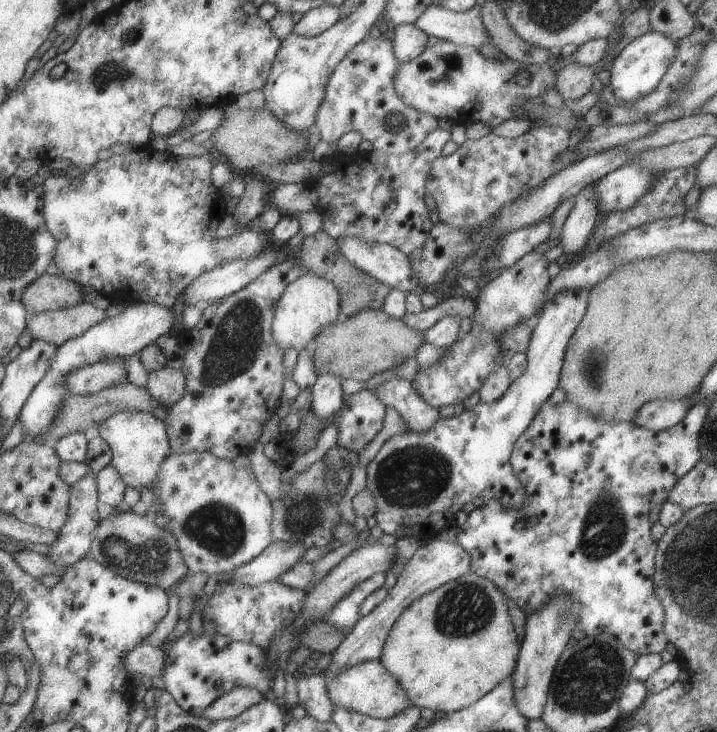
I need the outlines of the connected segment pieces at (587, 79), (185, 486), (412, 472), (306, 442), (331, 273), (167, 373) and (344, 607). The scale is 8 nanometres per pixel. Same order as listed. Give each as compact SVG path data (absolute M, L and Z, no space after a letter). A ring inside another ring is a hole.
M571 61L564 62L555 76L555 90L563 100L582 98L593 86L593 79L597 77L595 68L577 64Z
M171 450L159 464L151 490L159 502L157 516L169 518L165 526L175 536L177 548L191 573L203 572L219 576L227 574L231 569L255 558L267 544L272 542L271 501L259 489L251 470L237 467L233 461L215 458L207 453L199 454L195 450L183 454Z
M581 288L581 290L575 290L574 293L566 293L566 292L557 292L557 294L553 294L553 298L549 298L549 300L545 301L538 316L532 322L532 331L529 339L529 344L527 347L527 352L524 352L526 355L526 368L525 371L519 376L519 378L515 378L513 382L509 383L507 390L503 393L501 398L497 400L493 400L493 402L484 402L477 403L473 408L469 408L469 410L465 409L458 416L453 416L451 418L440 418L433 424L429 430L419 432L419 434L413 434L413 432L407 432L401 434L394 434L390 436L385 442L381 445L381 448L375 453L373 460L368 462L365 466L366 470L366 486L365 488L373 494L373 498L375 500L376 509L374 512L374 517L376 520L377 526L382 530L383 534L391 534L394 538L403 538L403 537L411 537L415 538L415 540L419 541L420 545L427 544L428 539L432 539L436 537L440 530L456 526L454 524L454 516L457 510L461 510L463 508L463 504L466 502L471 502L475 496L481 496L483 501L488 501L489 498L497 498L499 502L501 502L501 506L505 508L519 508L521 504L523 504L523 498L525 498L526 494L521 490L521 484L519 484L519 480L515 476L514 470L511 468L510 464L510 454L513 444L515 444L515 439L519 438L519 434L529 426L529 422L531 422L531 418L535 416L535 412L539 410L539 406L543 404L543 402L547 401L549 395L555 388L558 387L558 378L559 373L562 367L563 357L565 354L565 349L567 348L567 343L569 338L573 332L575 332L575 327L579 324L579 321L583 318L587 308L587 295L589 294L589 289Z
M311 409L301 417L301 423L295 431L287 432L282 428L275 458L281 470L300 454L313 448L323 429L323 422L311 412Z
M321 229L303 238L299 258L300 264L303 264L307 271L329 280L337 288L340 298L340 312L343 317L351 316L351 314L365 309L380 310L385 296L391 290L390 286L378 282L376 278L357 270L355 266L351 266L339 254L339 248L337 248L335 240Z
M163 365L159 370L147 373L145 389L157 405L168 409L183 398L185 378L179 369Z
M375 573L367 580L360 582L349 594L345 594L335 608L327 611L327 614L322 618L323 621L331 622L332 626L337 626L339 629L350 630L351 626L359 618L359 605L363 599L374 590L383 587L385 573Z

